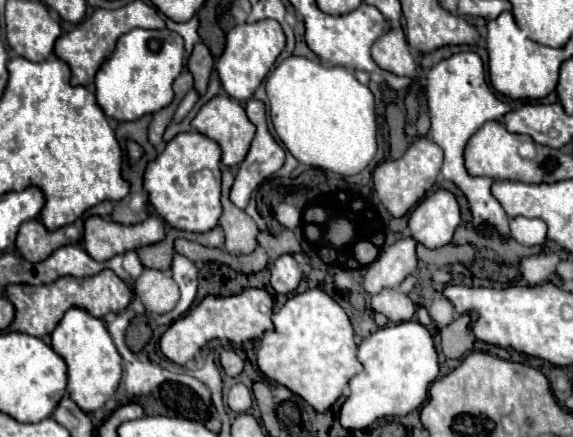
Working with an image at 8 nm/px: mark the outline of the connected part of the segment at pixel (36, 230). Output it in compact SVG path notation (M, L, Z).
M40 220L24 222L24 226L20 226L20 234L16 238L18 250L30 262L46 260L56 248L60 248L64 244L70 244L70 238L66 238L64 228L58 228L52 232Z

